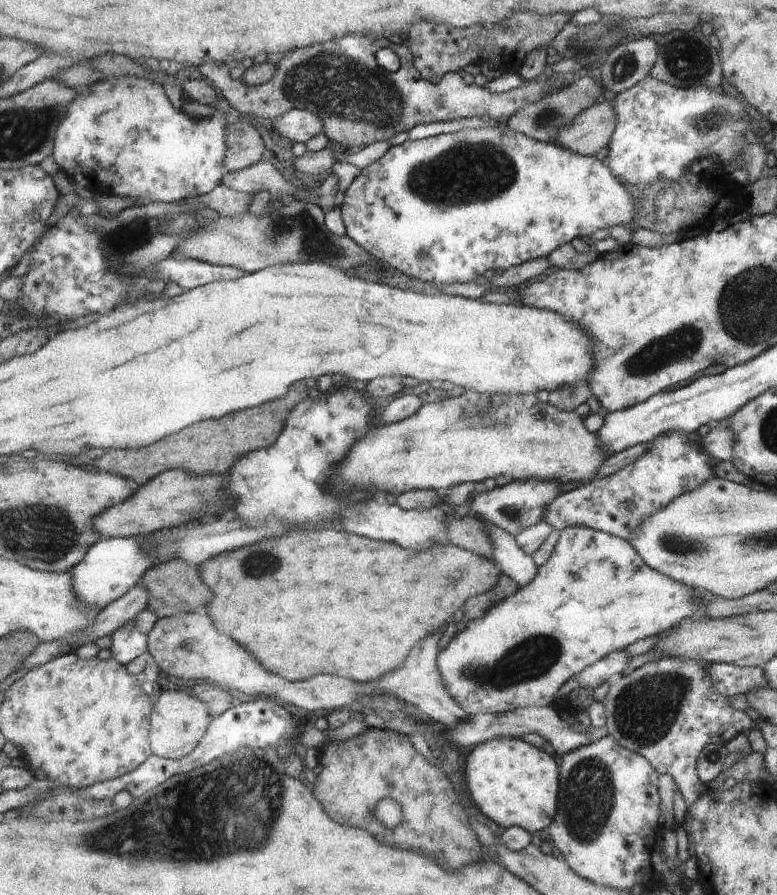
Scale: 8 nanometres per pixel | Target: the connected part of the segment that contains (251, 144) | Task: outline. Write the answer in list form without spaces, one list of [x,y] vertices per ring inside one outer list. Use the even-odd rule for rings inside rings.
[[[231,120],[227,130],[227,168],[232,173],[242,172],[246,167],[262,160],[264,141],[258,130],[250,123]]]

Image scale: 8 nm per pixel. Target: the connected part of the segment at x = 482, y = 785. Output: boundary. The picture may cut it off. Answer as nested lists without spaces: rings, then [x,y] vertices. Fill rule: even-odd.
[[[500,737],[479,744],[468,754],[464,774],[462,780],[464,786],[468,786],[467,800],[474,810],[481,811],[502,828],[520,827],[532,835],[544,830],[557,813],[558,776],[561,776],[558,774],[558,764],[544,749],[527,743],[525,739]]]

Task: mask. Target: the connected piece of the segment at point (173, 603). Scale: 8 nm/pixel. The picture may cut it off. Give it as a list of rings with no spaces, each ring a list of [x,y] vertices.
[[[177,557],[164,560],[162,564],[150,569],[141,580],[143,587],[149,592],[149,608],[158,618],[186,616],[198,610],[204,610],[214,600],[215,592],[204,580],[202,566],[189,563]]]

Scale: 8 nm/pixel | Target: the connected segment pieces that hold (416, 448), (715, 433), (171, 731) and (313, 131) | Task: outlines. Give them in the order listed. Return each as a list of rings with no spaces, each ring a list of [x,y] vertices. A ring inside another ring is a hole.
[[[470,389],[456,390],[453,396],[435,403],[424,403],[416,414],[377,426],[372,433],[361,438],[339,465],[346,466],[346,474],[342,474],[342,482],[338,482],[338,486],[378,488],[386,490],[386,494],[380,496],[393,498],[404,491],[430,489],[438,492],[464,482],[481,485],[484,480],[498,476],[506,476],[513,481],[542,479],[563,484],[569,480],[582,480],[586,483],[596,477],[606,457],[608,454],[596,432],[590,434],[582,426],[582,418],[576,411],[564,412],[548,401],[526,394],[480,394]]]
[[[729,419],[717,422],[716,426],[706,434],[703,438],[700,437],[701,445],[705,451],[717,462],[731,461],[733,459],[735,441],[735,432],[731,429]]]
[[[187,689],[163,690],[155,703],[153,728],[151,733],[154,754],[169,759],[181,759],[189,756],[201,744],[209,732],[214,716],[206,701],[198,698]]]
[[[290,109],[274,119],[273,128],[292,142],[306,142],[324,130],[324,123],[306,109]]]

